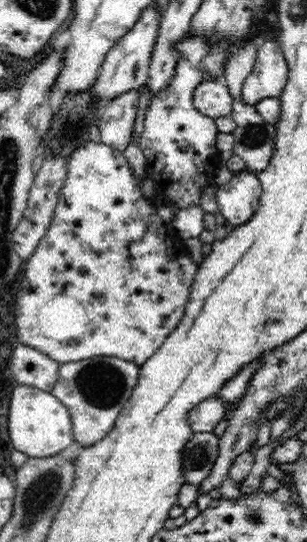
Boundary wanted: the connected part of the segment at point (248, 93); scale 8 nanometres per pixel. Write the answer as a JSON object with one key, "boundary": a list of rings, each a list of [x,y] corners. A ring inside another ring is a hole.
{"boundary":[[[266,42],[257,51],[257,60],[243,84],[243,99],[255,105],[265,98],[281,96],[288,80],[288,65],[281,49]]]}

